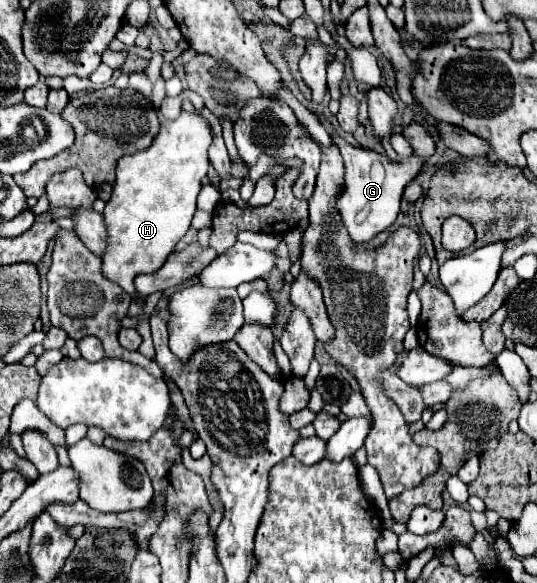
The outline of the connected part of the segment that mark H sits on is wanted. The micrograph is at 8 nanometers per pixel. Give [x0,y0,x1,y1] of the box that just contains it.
[103,111,215,313]

